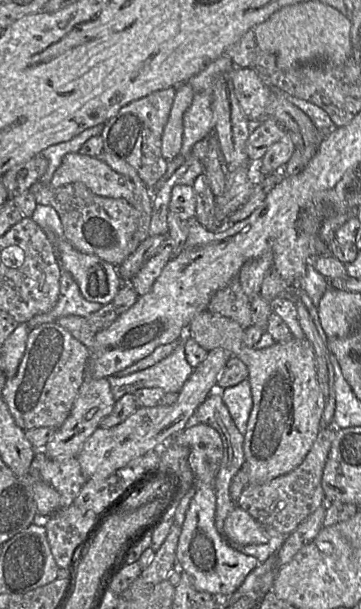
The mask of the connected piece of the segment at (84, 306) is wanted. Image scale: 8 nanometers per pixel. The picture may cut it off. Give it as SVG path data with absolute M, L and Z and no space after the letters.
M62 268L59 296L56 303L47 313L33 317L26 324L30 329L34 329L43 323L57 322L59 318L68 315L87 318L102 306L100 303L87 300L71 274Z

